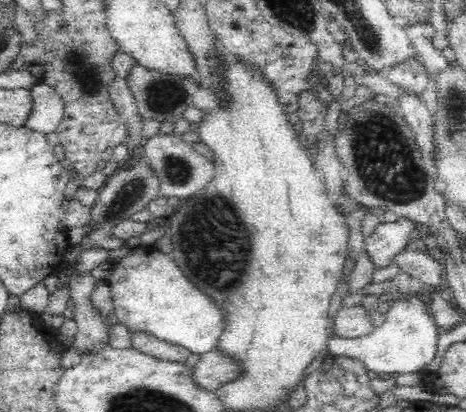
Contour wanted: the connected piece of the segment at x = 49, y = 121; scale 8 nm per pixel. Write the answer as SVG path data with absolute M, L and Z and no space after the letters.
M37 83L31 89L32 114L26 120L26 127L44 134L56 132L64 116L62 96L48 84Z

